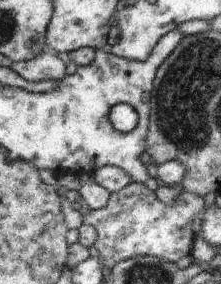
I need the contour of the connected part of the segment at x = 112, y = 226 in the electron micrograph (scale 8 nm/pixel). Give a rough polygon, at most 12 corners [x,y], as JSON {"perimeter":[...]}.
{"perimeter":[[145,183],[110,193],[83,225],[107,268],[191,254],[203,197],[173,206]]}

